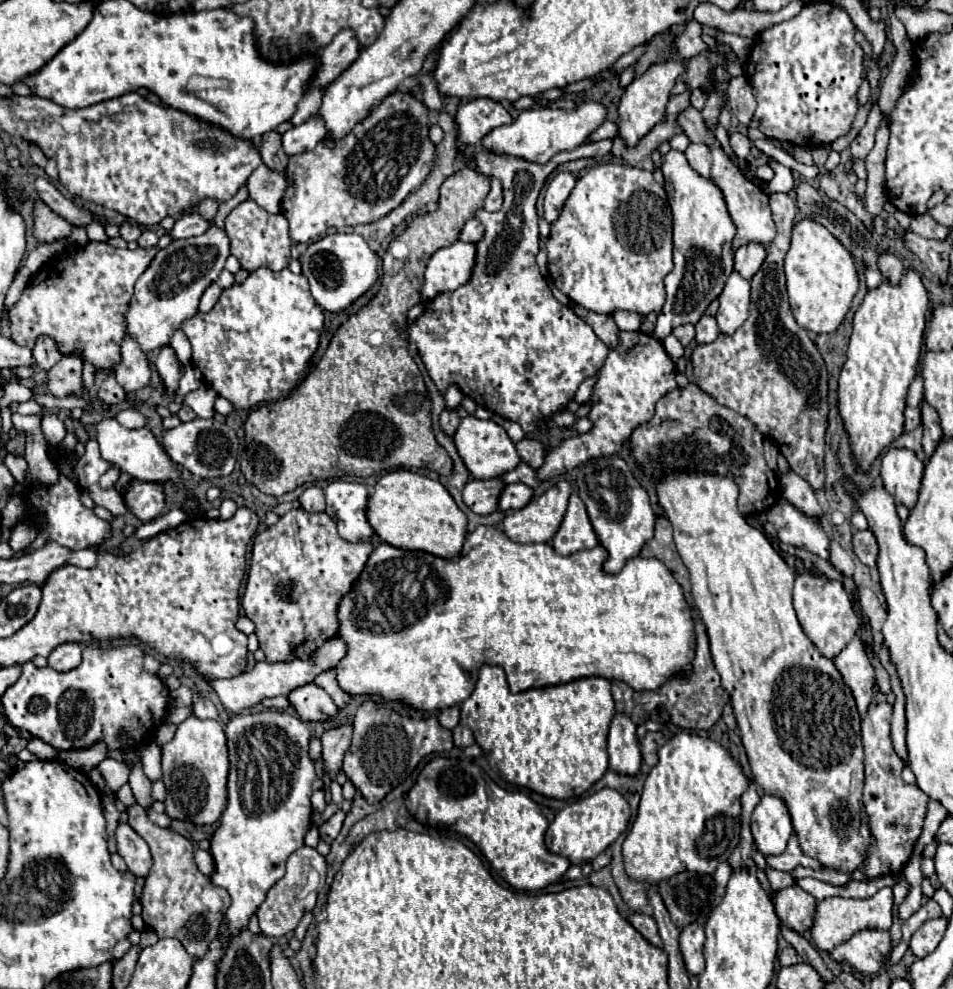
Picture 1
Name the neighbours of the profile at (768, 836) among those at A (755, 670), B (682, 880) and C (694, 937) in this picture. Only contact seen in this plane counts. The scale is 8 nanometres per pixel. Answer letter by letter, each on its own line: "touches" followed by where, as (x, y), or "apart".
A: touches (785, 805)
B: apart
C: apart

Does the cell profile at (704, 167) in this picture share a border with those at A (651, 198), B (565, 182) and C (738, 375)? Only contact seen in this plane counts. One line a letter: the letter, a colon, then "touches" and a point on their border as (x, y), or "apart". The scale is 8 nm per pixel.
A: apart
B: apart
C: touches (773, 221)

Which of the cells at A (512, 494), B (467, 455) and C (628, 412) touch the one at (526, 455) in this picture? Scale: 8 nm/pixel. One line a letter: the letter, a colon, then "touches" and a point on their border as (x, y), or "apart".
A: apart
B: touches (517, 453)
C: touches (543, 461)

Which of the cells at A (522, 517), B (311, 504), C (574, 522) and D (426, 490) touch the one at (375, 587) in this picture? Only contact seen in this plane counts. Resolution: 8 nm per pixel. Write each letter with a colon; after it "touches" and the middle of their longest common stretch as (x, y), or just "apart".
A: touches (520, 541)
B: apart
C: touches (572, 553)
D: touches (425, 551)

